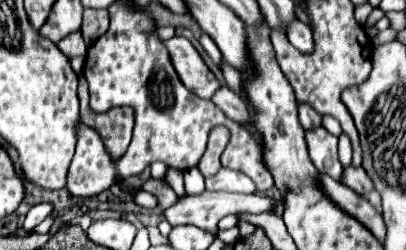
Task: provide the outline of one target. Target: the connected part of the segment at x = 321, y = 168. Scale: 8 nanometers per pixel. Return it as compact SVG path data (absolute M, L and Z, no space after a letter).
M316 128L314 132L306 132L306 142L310 160L318 172L324 172L340 182L344 166L338 160L338 138L324 128Z

